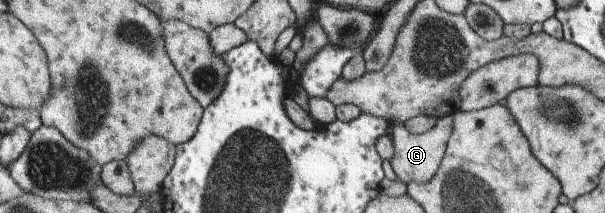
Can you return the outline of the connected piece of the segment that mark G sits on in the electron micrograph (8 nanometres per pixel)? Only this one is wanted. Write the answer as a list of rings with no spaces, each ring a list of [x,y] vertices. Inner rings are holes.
[[[448,114],[437,118],[434,127],[421,134],[413,134],[404,122],[391,123],[389,133],[393,139],[393,156],[390,161],[398,180],[406,185],[410,182],[423,184],[429,182],[436,175],[453,130],[453,115]]]

